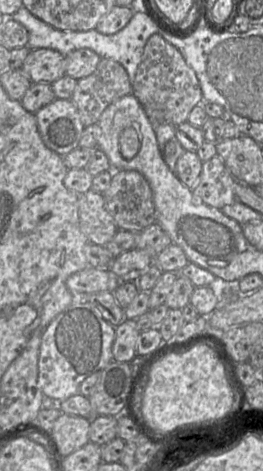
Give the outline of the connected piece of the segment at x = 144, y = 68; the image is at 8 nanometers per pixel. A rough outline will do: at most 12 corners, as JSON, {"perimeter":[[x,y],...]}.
{"perimeter":[[161,35],[148,39],[132,83],[144,108],[187,121],[199,80]]}

